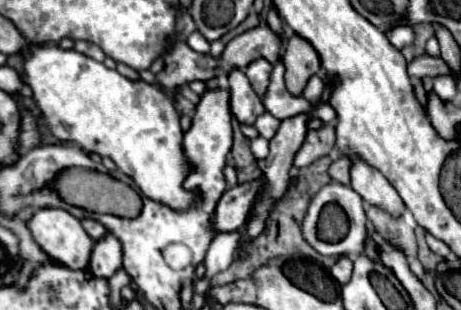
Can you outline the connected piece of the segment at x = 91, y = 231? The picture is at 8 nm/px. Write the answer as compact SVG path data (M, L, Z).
M84 219L82 225L84 225L86 233L88 233L94 241L100 241L100 239L106 237L106 233L108 233L108 229L106 229L104 225L100 225L98 221L94 221L94 219Z

